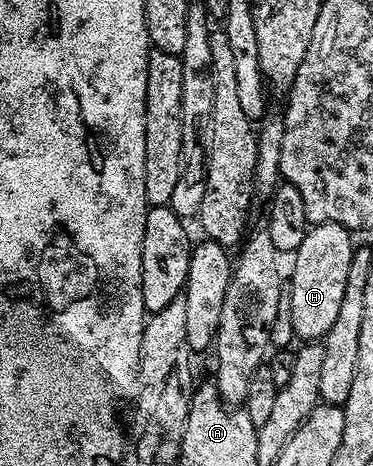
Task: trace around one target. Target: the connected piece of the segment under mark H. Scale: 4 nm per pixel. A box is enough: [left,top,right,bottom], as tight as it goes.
[288,223,356,342]

